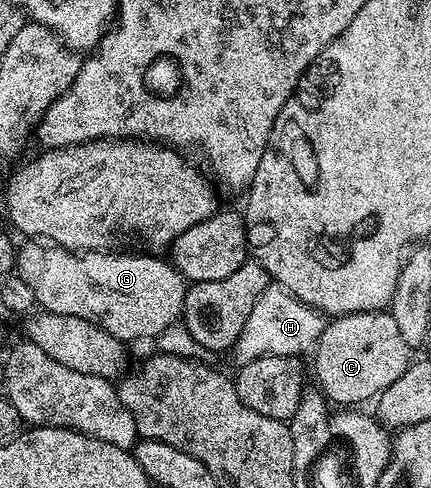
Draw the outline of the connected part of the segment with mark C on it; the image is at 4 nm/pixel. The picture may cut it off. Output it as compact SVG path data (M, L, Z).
M370 310L369 312L357 312L356 314L340 314L338 316L332 317L330 321L324 325L321 336L318 342L315 343L315 349L313 351L313 357L315 357L315 374L313 370L313 378L319 381L318 389L321 391L324 398L330 400L332 403L338 404L343 408L355 408L360 404L359 402L367 402L370 400L378 399L379 394L385 388L389 388L389 384L393 384L393 380L397 380L399 377L405 373L408 366L411 365L413 361L413 350L412 347L405 344L404 338L401 336L401 332L397 329L397 320L393 320L393 316L389 312L384 312L381 310Z

